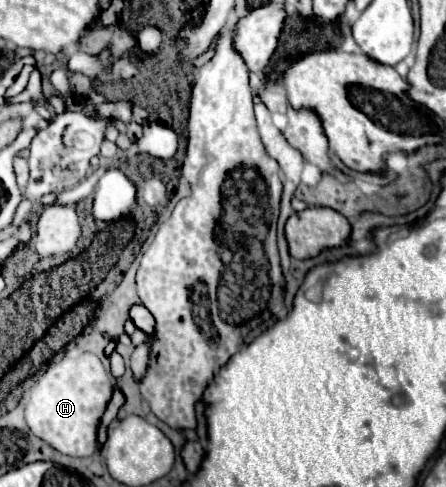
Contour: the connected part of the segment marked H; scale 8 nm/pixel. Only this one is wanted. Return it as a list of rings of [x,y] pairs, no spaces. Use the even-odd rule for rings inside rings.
[[[92,353],[50,363],[30,393],[26,423],[36,437],[52,445],[56,451],[70,457],[90,457],[98,447],[98,423],[106,411],[112,391],[114,385],[110,375],[102,361]]]

